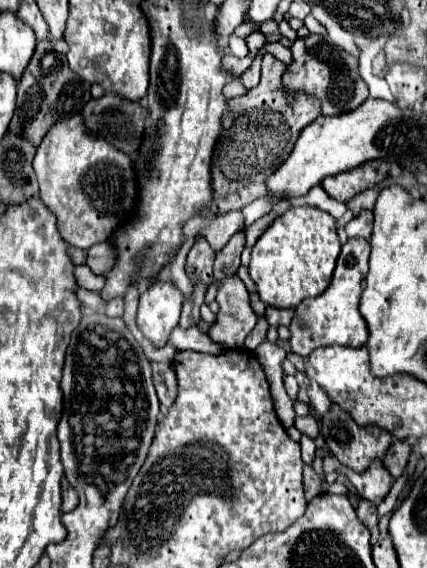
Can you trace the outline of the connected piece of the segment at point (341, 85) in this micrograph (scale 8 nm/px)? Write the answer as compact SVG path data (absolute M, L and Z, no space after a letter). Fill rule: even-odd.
M309 34L307 38L299 38L291 46L293 50L293 62L287 66L285 72L285 88L289 92L289 100L293 98L293 92L313 92L313 96L319 98L323 114L343 114L355 110L359 104L363 104L369 96L367 84L359 74L359 58L351 54L351 68L349 68L349 52L343 48L331 44L325 36Z

